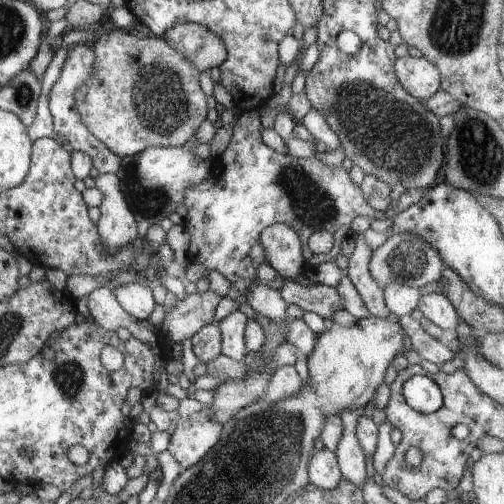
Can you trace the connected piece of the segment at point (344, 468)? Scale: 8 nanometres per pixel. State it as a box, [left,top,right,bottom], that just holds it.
[334,409,368,489]

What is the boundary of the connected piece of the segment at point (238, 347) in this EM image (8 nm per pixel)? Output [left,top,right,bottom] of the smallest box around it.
[217,311,248,361]

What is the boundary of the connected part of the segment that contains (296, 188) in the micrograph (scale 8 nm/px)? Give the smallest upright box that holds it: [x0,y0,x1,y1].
[180,109,388,296]

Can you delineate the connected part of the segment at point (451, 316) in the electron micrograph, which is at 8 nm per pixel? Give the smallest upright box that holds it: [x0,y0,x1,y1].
[417,293,461,338]

